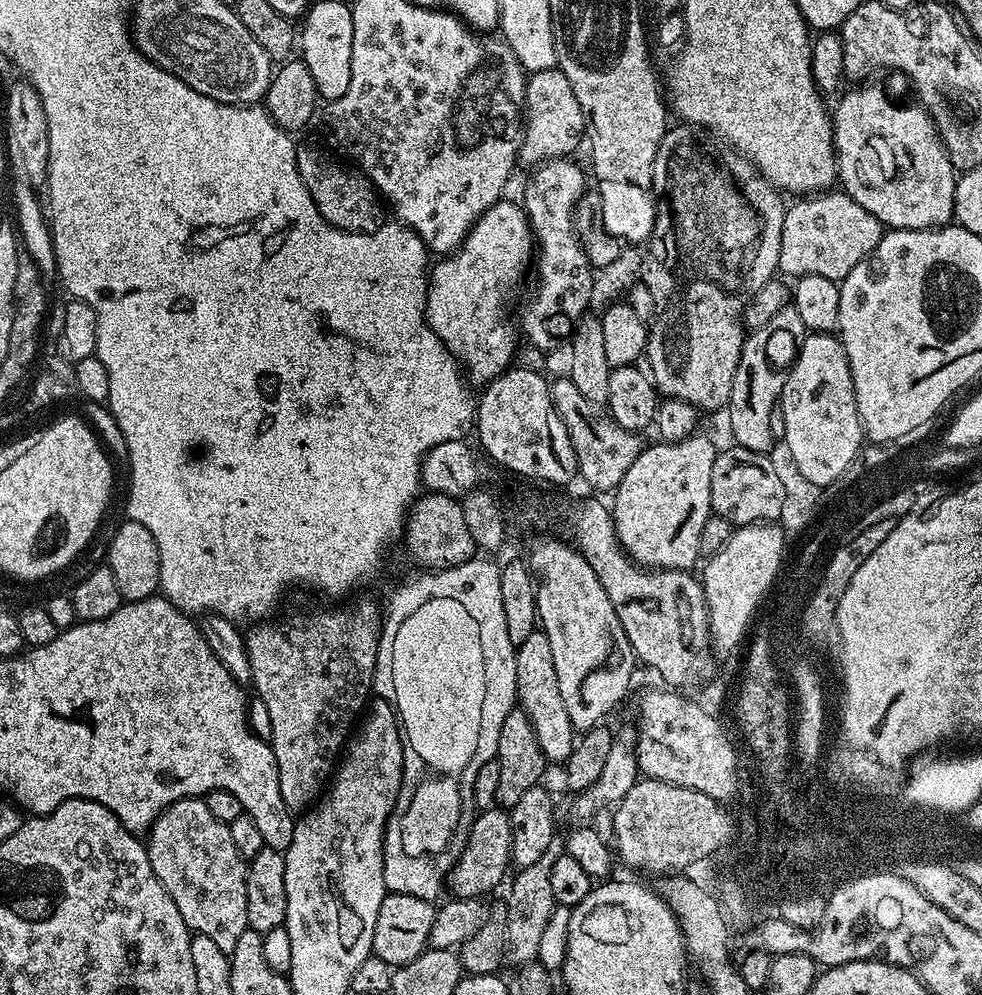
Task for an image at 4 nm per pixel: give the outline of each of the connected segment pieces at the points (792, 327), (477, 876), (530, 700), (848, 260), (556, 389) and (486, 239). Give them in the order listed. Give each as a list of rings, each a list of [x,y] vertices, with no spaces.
[[[794,306],[778,310],[778,314],[770,318],[770,322],[747,333],[726,405],[730,410],[731,427],[734,429],[734,438],[739,447],[765,454],[773,451],[770,410],[778,404],[788,377],[788,369],[796,361],[798,345],[803,342],[805,335],[804,323]]]
[[[486,808],[479,813],[480,817],[472,824],[472,833],[468,836],[468,845],[464,848],[464,853],[451,865],[452,873],[446,876],[448,888],[452,891],[451,895],[457,900],[474,900],[487,897],[487,892],[492,892],[509,875],[508,868],[512,864],[512,817],[504,808]]]
[[[537,630],[516,648],[516,698],[519,707],[527,714],[533,724],[534,734],[542,754],[548,762],[567,761],[572,753],[574,729],[570,714],[562,702],[562,693],[558,691],[558,673],[554,671],[554,654],[550,650],[550,638],[543,630]]]
[[[825,190],[797,200],[797,204],[785,207],[780,247],[779,271],[789,272],[792,278],[821,276],[837,282],[844,280],[884,237],[885,225],[843,190]]]
[[[570,378],[552,380],[552,401],[570,434],[570,442],[578,458],[578,476],[592,488],[600,492],[611,493],[620,485],[626,470],[634,466],[638,454],[644,451],[646,444],[642,442],[641,433],[631,432],[618,424],[615,418],[603,407],[592,404],[578,391],[578,386]]]
[[[501,198],[480,215],[468,235],[461,240],[459,248],[445,255],[441,259],[444,261],[431,269],[426,322],[462,365],[467,379],[473,385],[489,384],[495,376],[507,372],[517,355],[518,332],[508,325],[508,299],[515,294],[516,283],[523,278],[524,271],[527,268],[529,271],[533,256],[532,230],[523,207],[519,203],[511,204],[508,198]]]

